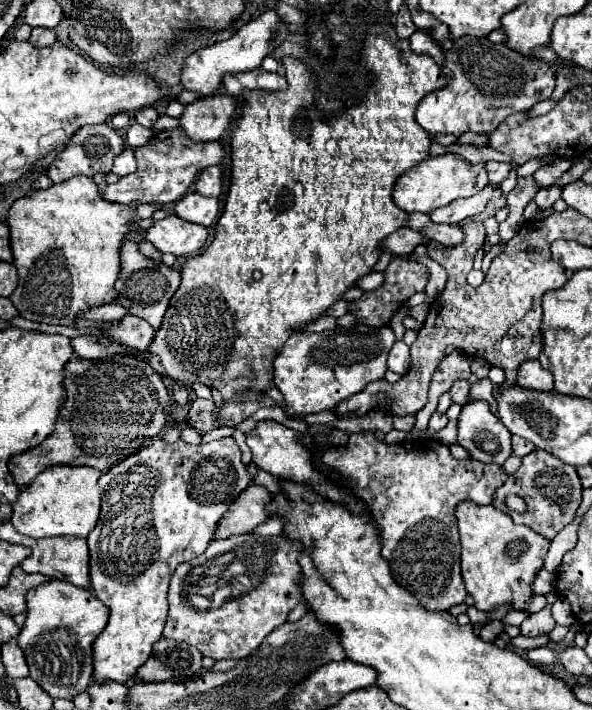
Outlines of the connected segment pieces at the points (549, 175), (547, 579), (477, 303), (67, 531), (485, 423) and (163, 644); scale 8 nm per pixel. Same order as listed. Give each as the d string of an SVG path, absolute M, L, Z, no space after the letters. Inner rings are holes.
M556 158L554 164L548 164L548 166L544 166L544 168L538 170L538 172L534 174L534 180L536 180L540 186L550 186L550 184L556 182L570 166L572 166L572 160Z
M544 568L538 570L534 582L532 582L532 592L534 594L548 594L554 590L554 584L552 584L552 574Z
M476 220L476 226L470 222L460 224L464 230L464 241L452 247L446 247L434 240L426 242L428 256L448 272L448 280L438 298L430 304L430 312L424 320L424 328L418 332L416 342L410 348L412 366L406 376L396 384L388 384L380 379L368 384L360 394L340 402L338 416L364 416L374 408L382 408L392 416L416 414L428 402L428 386L432 374L440 360L444 358L446 346L454 346L470 358L482 358L492 366L500 366L506 372L506 382L502 386L510 388L516 384L516 370L520 362L538 358L540 352L540 320L542 320L542 294L546 290L562 288L566 284L564 268L550 258L550 240L552 240L552 222L548 220L528 220L520 226L518 234L508 242L508 246L492 260L492 266L486 274L486 282L478 288L472 288L466 282L466 274L473 269L474 256L484 246L484 224ZM480 326L494 326L494 330L482 332Z
M52 466L36 476L36 480L28 486L28 490L22 490L14 514L12 514L12 524L14 528L30 538L46 538L46 536L76 536L76 538L86 538L92 528L98 522L100 514L100 488L98 488L98 478L100 472L96 468L88 466Z
M486 400L464 404L458 416L458 444L484 464L504 464L512 454L512 434L490 410Z
M160 638L152 656L140 666L136 678L140 682L166 682L196 676L202 668L202 654L186 642Z

